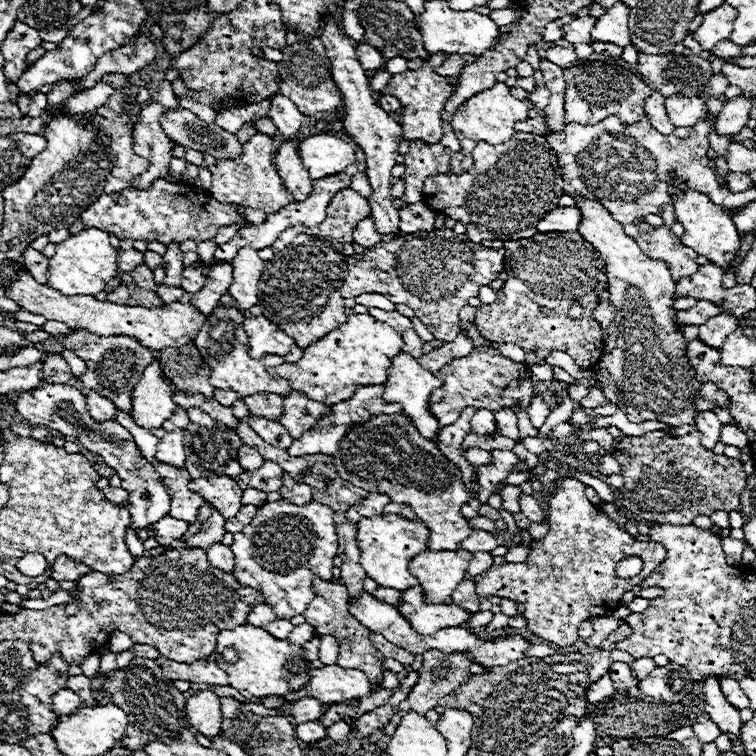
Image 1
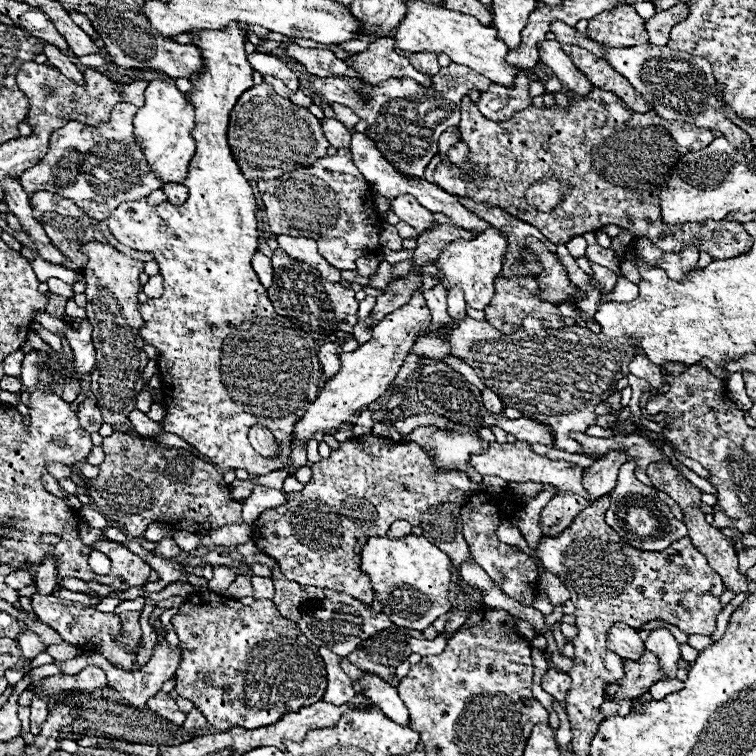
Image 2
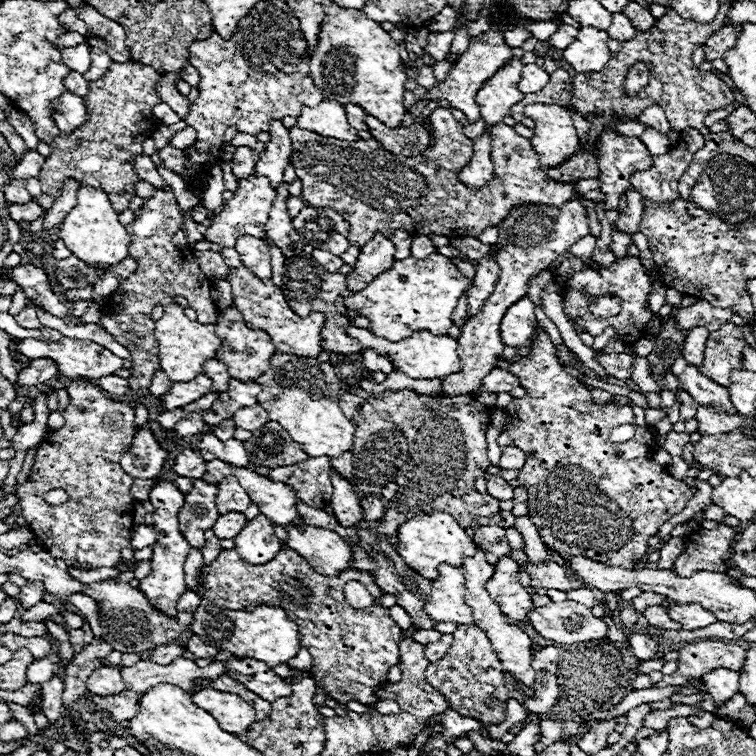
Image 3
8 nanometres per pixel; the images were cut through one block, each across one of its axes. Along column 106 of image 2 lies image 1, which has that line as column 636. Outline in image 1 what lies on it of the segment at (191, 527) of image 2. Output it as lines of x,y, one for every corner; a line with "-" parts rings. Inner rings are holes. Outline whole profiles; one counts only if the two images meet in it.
692,428
690,434
672,438
670,434
662,430
648,432
644,436
626,436
618,440
616,452
600,450
600,454
610,454
616,458
616,462
622,466
622,478
624,486
616,490
618,504
624,510
630,510
632,518
644,520
644,522
656,522
656,524
692,524
696,516
710,516
716,510
732,512
740,510
740,492
746,486
746,472
742,470
742,464
736,460
730,460
726,456
718,456
712,450
706,450
700,444
698,430

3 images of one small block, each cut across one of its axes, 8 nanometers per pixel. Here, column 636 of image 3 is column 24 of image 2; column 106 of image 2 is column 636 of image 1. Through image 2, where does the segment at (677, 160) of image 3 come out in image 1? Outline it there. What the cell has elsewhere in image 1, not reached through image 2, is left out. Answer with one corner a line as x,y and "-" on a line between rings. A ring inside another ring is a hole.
608,116
598,124
566,124
562,132
546,134
546,140
558,156
564,192
568,196
584,196
604,204
622,224
630,224
646,214
656,214
670,228
674,224
674,206
666,184
670,172
678,178
686,178
692,190
712,196
716,204
724,204
726,208
746,204
754,198
750,192
732,194
720,184
718,174
706,158
710,130
712,124
704,120
692,128
690,138
676,138
660,134
648,116
642,116
634,124
622,124
618,116

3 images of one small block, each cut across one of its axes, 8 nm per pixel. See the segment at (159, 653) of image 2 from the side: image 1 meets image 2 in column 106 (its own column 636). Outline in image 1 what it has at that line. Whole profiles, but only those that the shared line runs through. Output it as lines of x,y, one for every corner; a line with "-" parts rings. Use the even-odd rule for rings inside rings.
652,658
634,660
634,664
632,664
632,676
638,678
638,680
644,680
644,678
648,678
648,674
650,674
654,668
656,668
656,666
654,666

